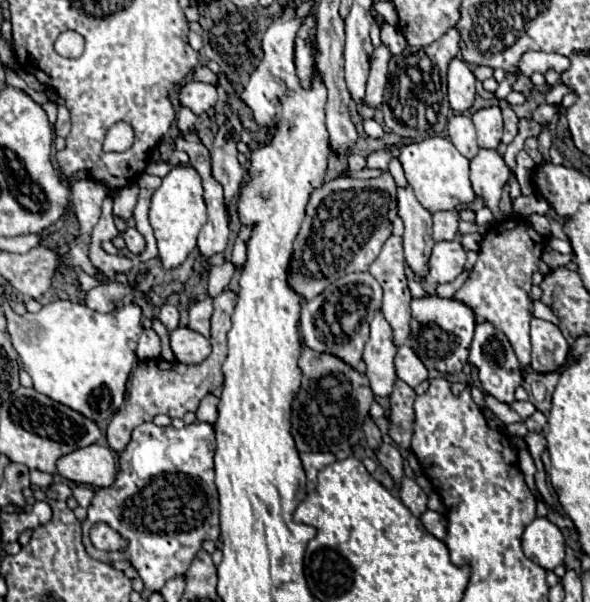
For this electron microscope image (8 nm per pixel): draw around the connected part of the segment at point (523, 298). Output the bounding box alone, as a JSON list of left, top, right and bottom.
[453,219,545,369]

